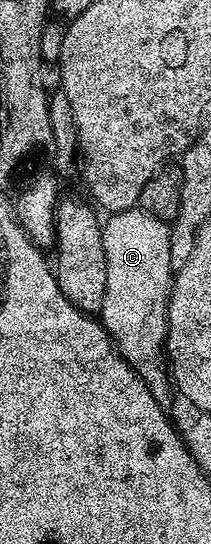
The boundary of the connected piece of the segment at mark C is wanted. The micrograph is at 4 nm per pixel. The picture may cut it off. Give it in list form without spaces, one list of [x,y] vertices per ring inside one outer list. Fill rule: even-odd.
[[[140,207],[109,214],[102,228],[104,256],[107,259],[107,289],[104,295],[100,320],[108,335],[114,340],[114,347],[127,363],[136,371],[140,379],[152,391],[152,399],[160,403],[160,407],[170,411],[174,407],[174,382],[170,375],[170,367],[166,359],[166,308],[170,306],[170,288],[174,285],[176,258],[170,250],[171,226],[167,222],[156,219],[156,215],[148,215]]]

